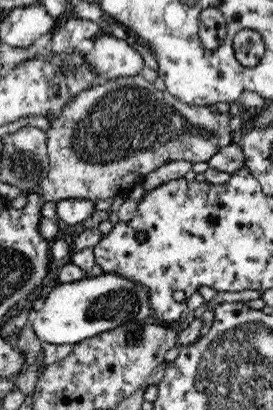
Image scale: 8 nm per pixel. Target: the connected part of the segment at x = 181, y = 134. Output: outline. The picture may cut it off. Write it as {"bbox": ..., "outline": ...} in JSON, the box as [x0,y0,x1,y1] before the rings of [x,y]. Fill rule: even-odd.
{"bbox":[37,75,232,202],"outline":[[[142,75],[118,77],[105,82],[93,85],[89,89],[79,91],[77,95],[73,95],[61,109],[59,115],[45,115],[47,119],[47,134],[46,149],[47,157],[49,160],[50,169],[48,174],[40,181],[40,187],[37,190],[39,196],[43,201],[59,201],[59,200],[80,200],[85,199],[92,202],[99,201],[99,199],[107,200],[115,195],[121,195],[122,189],[129,189],[129,185],[137,185],[141,183],[146,175],[155,171],[161,165],[172,161],[185,160],[195,163],[195,161],[206,162],[211,155],[220,151],[223,147],[232,145],[231,142],[231,128],[229,128],[230,117],[227,113],[217,113],[215,110],[210,109],[208,106],[192,106],[188,103],[177,99],[171,93],[165,91],[161,92],[145,80]]]}

